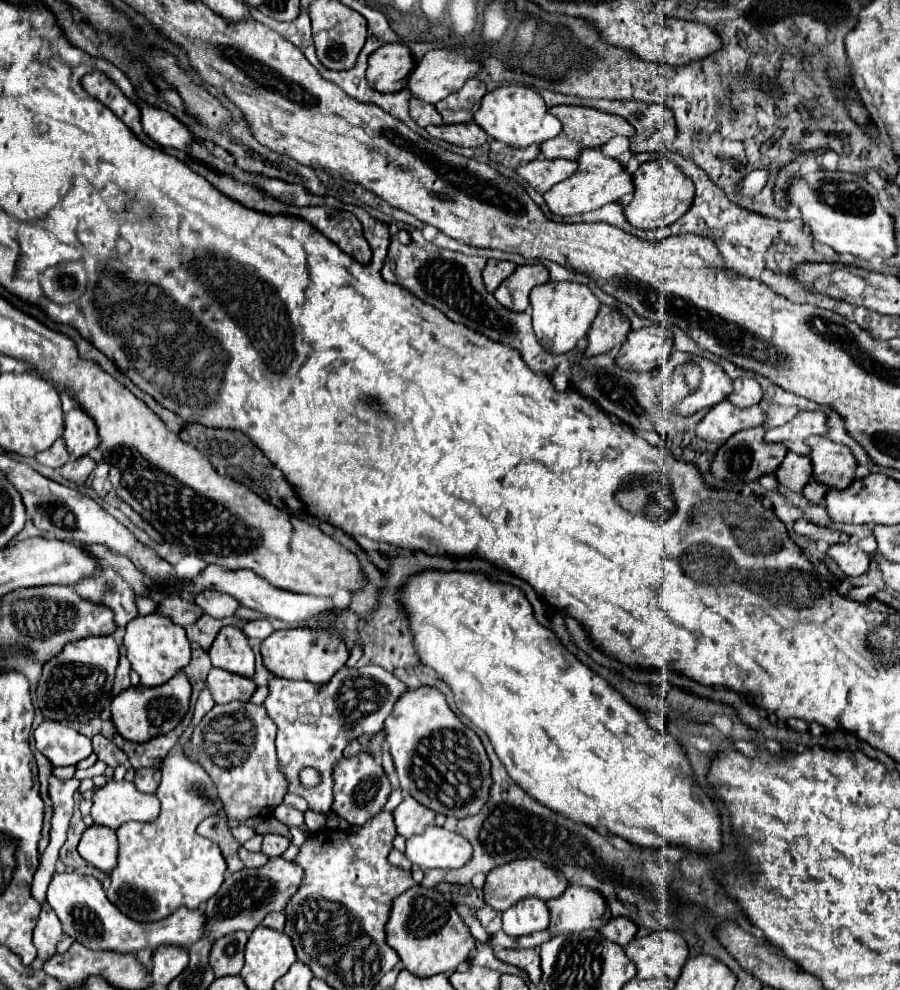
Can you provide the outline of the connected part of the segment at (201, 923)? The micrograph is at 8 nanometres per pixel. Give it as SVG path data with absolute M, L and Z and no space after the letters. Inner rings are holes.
M55 872L47 890L47 902L61 918L63 930L73 940L79 940L89 950L117 950L117 952L137 952L141 948L159 948L163 944L175 944L189 948L197 940L205 938L205 912L203 910L187 910L185 906L175 910L169 918L161 922L133 922L125 918L105 896L101 882L93 876L77 874L77 872Z

